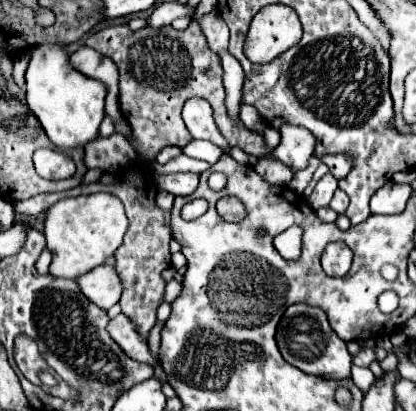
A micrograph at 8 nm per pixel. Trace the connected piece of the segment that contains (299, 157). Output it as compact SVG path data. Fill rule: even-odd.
M283 125L281 143L267 157L281 161L283 165L291 167L293 171L301 171L309 165L309 159L313 157L313 147L315 147L315 137L307 129Z

